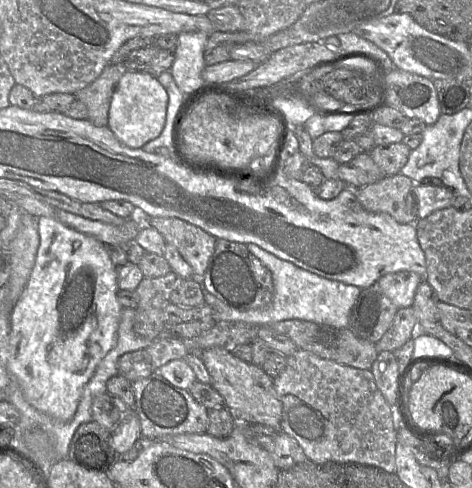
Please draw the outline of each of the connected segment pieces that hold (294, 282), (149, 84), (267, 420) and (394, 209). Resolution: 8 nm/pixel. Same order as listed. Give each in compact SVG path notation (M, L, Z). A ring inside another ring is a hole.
M246 244L248 250L256 256L271 272L274 284L274 298L269 306L260 310L237 310L210 294L203 286L203 277L194 275L202 288L205 303L214 310L214 320L240 321L256 325L269 325L284 320L305 320L333 327L347 328L351 309L362 289L330 280L310 271L304 270L291 262L282 260L265 251L256 244Z
M127 70L115 86L108 114L108 127L124 145L142 148L163 130L168 105L168 94L157 77Z
M213 347L200 353L200 358L211 377L211 385L224 398L225 406L235 415L239 422L256 422L280 429L282 404L273 386L273 379L261 366L245 362L230 351Z
M398 173L354 189L357 200L369 212L387 213L401 224L414 224L418 219L412 212L415 183Z

